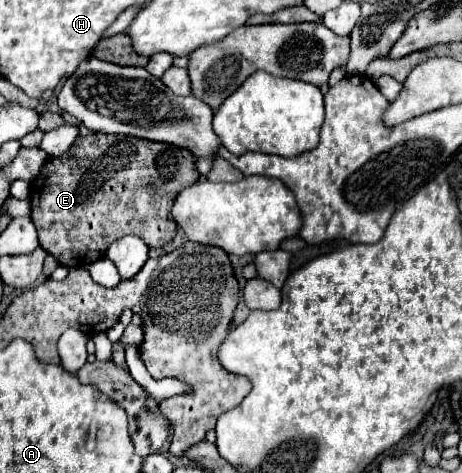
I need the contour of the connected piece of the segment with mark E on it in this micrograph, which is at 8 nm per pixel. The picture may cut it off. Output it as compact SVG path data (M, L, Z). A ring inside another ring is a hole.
M96 133L90 137L90 145L92 149L84 147L82 141L80 143L74 143L64 155L60 157L50 157L46 161L46 165L42 167L40 175L30 183L30 201L32 201L32 221L38 229L38 241L42 245L44 251L48 251L50 255L54 255L58 259L60 265L64 267L84 267L84 263L94 263L102 257L106 257L106 249L112 241L124 237L124 235L136 235L140 237L148 247L164 247L166 243L170 243L176 235L176 221L172 219L172 203L176 199L176 195L184 189L184 187L190 187L192 183L198 181L200 173L196 169L196 157L186 151L186 149L180 149L180 147L172 147L168 143L156 143L156 141L148 141L148 139L138 139L138 137L124 137L124 135L104 135L104 133ZM72 157L78 157L80 159L80 165L78 167L70 167L70 159Z

